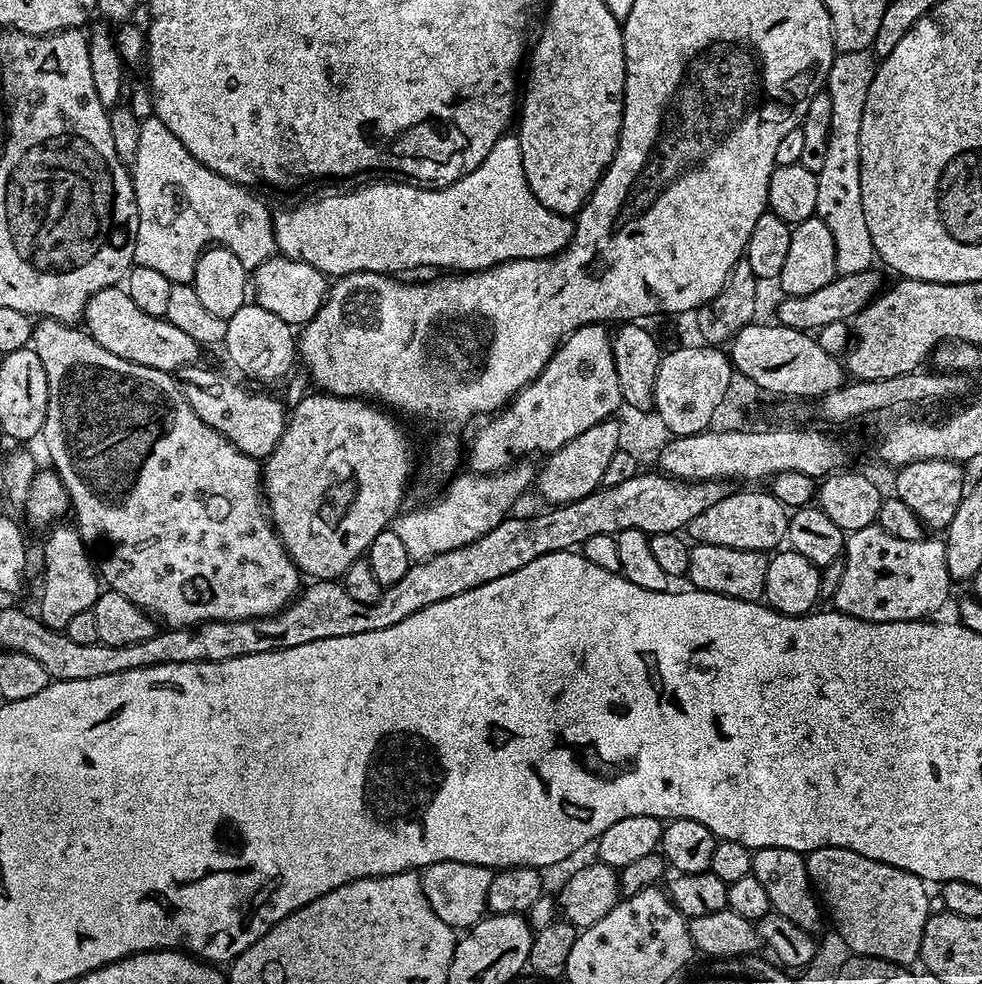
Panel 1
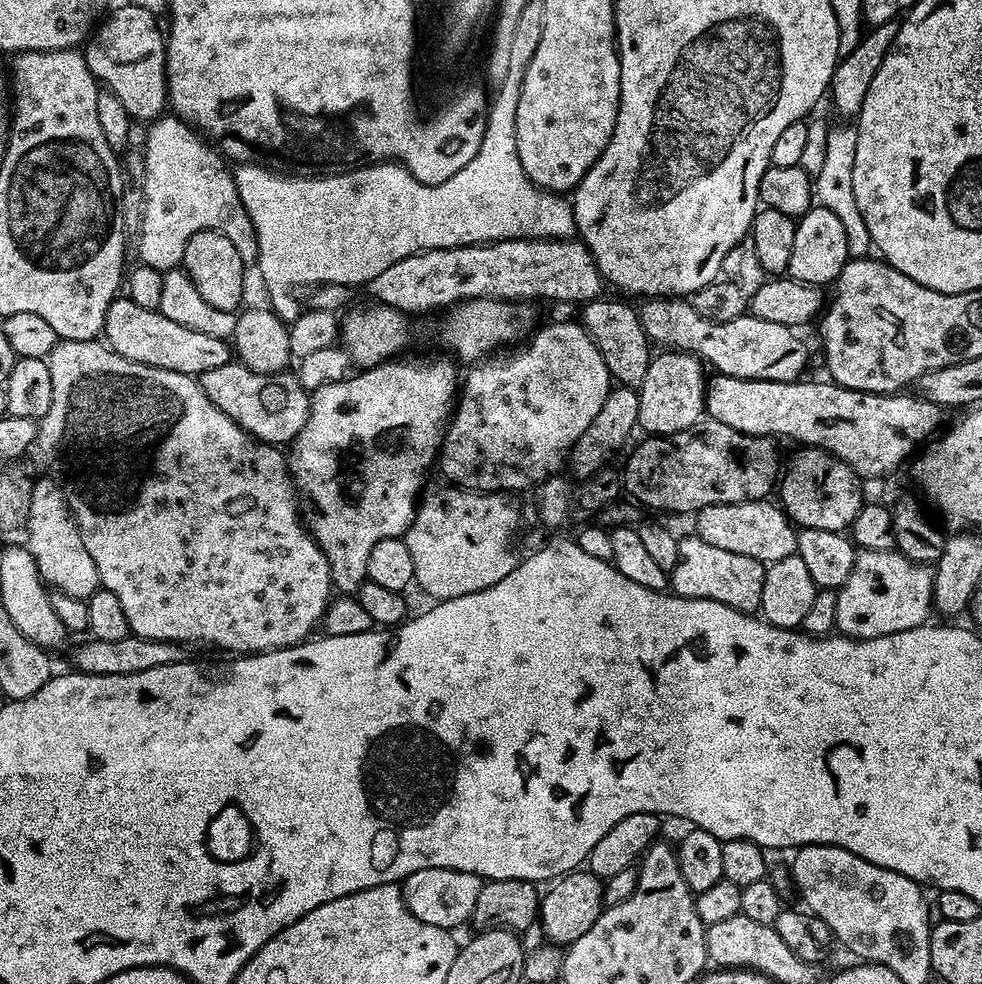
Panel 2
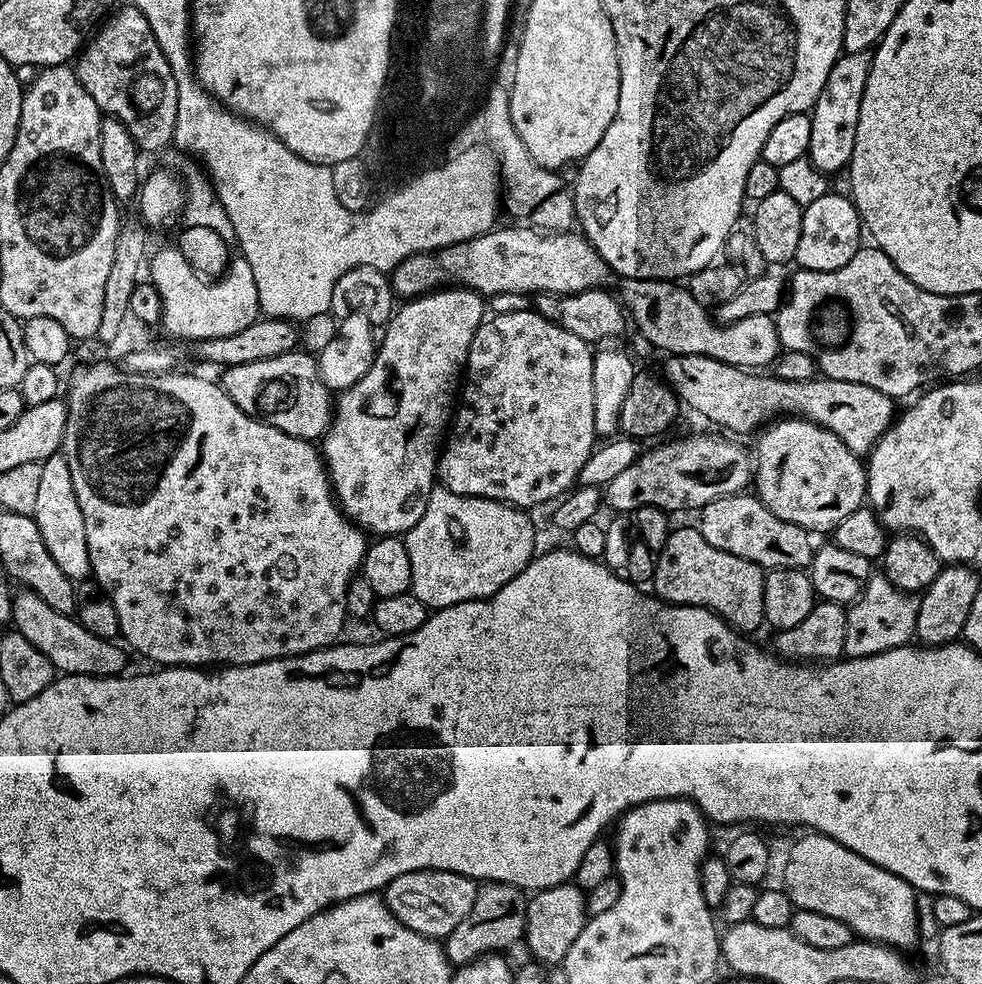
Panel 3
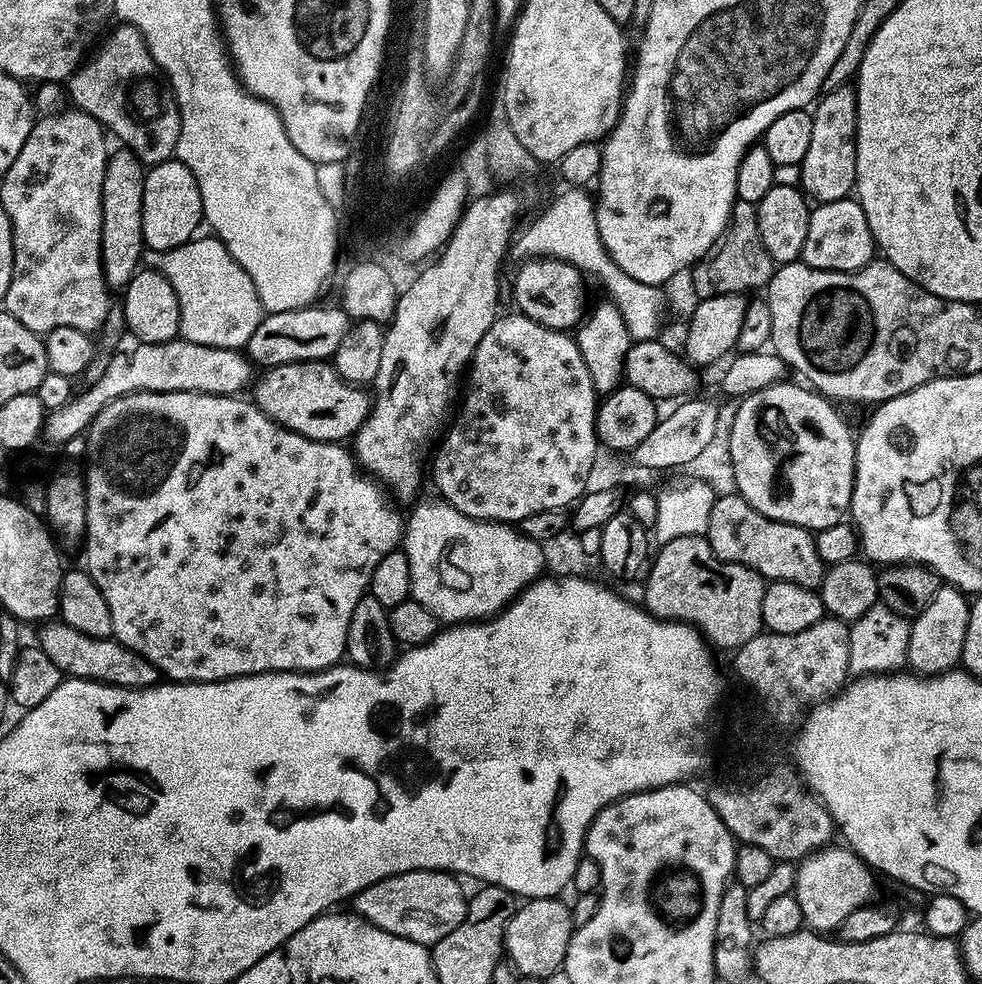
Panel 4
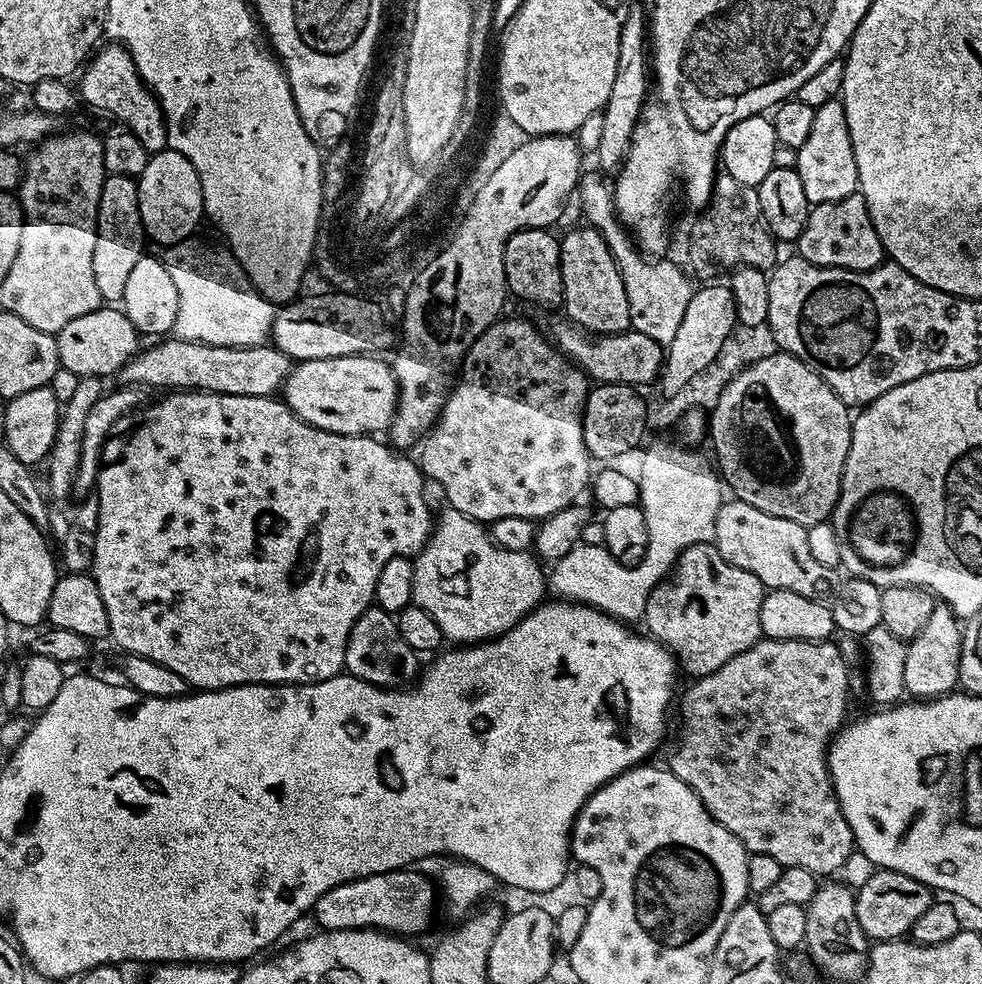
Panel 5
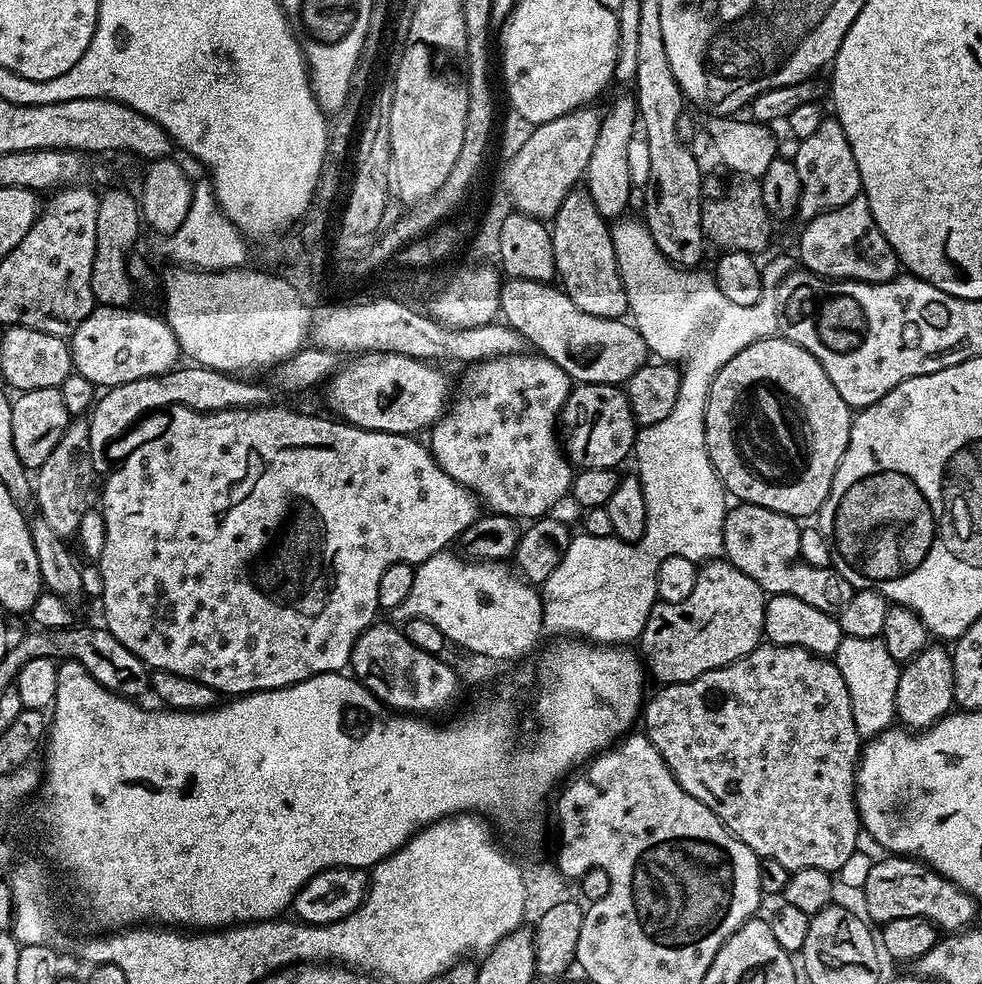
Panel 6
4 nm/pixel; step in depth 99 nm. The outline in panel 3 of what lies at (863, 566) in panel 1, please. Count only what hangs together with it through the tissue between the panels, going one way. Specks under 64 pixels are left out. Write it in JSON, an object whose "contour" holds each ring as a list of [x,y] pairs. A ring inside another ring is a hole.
{"contour":[[[876,572],[868,580],[863,593],[847,609],[844,653],[852,659],[900,648],[909,643],[915,637],[920,599],[915,593],[898,590],[883,573]]]}

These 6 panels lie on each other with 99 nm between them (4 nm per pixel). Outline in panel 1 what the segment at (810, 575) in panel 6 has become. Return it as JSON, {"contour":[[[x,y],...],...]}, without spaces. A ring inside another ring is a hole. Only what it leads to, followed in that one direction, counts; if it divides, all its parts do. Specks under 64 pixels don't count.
{"contour":[[[771,491],[740,492],[722,498],[710,510],[702,510],[698,518],[688,523],[686,532],[693,541],[714,546],[730,546],[731,548],[749,548],[755,552],[767,553],[768,548],[775,549],[785,543],[788,535],[789,513],[783,504],[778,503]],[[692,536],[693,537],[692,537]],[[775,544],[780,544],[776,545]]]}

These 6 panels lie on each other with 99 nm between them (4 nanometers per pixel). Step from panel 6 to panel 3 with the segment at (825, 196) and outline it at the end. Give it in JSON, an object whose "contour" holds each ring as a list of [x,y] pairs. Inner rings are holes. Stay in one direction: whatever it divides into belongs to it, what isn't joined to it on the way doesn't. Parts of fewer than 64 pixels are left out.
{"contour":[[[844,52],[834,62],[822,94],[818,94],[815,106],[810,110],[812,133],[808,147],[808,159],[818,172],[843,173],[854,154],[854,138],[858,134],[858,114],[862,110],[862,94],[866,90],[866,78],[870,74],[872,52]]]}

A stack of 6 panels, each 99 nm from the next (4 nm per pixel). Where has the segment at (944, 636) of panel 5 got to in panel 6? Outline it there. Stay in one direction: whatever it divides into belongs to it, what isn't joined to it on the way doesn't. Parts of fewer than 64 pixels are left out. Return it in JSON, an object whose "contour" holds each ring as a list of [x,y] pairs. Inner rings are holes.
{"contour":[[[926,647],[900,669],[895,715],[899,723],[904,723],[901,725],[905,729],[927,730],[953,711],[956,699],[956,679],[949,649],[944,648]]]}

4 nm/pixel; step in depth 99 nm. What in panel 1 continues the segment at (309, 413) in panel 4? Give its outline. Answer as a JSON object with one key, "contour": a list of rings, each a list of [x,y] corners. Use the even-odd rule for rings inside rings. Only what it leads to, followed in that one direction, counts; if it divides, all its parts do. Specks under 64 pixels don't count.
{"contour":[[[199,363],[187,364],[185,368],[176,369],[174,373],[186,402],[190,402],[190,410],[194,410],[194,414],[198,414],[198,418],[202,418],[206,426],[218,430],[218,434],[222,434],[231,444],[238,446],[242,454],[263,461],[276,449],[284,433],[285,401],[280,398],[275,400],[264,392],[251,392],[220,372],[200,367]]]}

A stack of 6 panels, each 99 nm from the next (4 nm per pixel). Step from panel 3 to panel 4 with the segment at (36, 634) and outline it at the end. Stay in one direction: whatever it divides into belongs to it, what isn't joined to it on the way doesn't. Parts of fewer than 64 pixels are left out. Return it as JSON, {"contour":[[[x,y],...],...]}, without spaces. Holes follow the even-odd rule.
{"contour":[[[48,622],[40,632],[38,647],[44,651],[46,658],[58,666],[61,673],[81,680],[99,680],[102,684],[117,684],[120,688],[149,688],[161,679],[162,673],[155,668],[145,656],[125,648],[114,638],[90,638],[74,626],[63,622]]]}

